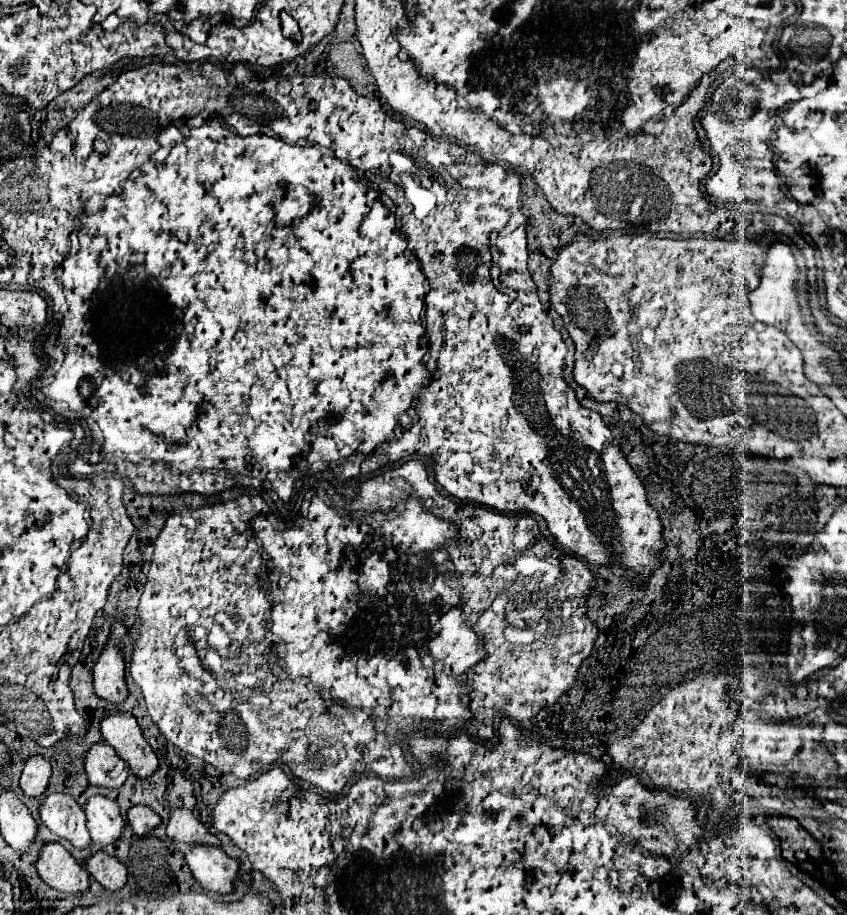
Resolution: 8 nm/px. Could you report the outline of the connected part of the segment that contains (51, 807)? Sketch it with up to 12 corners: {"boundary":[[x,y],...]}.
{"boundary":[[66,793],[48,795],[40,819],[76,849],[92,845],[84,809]]}

